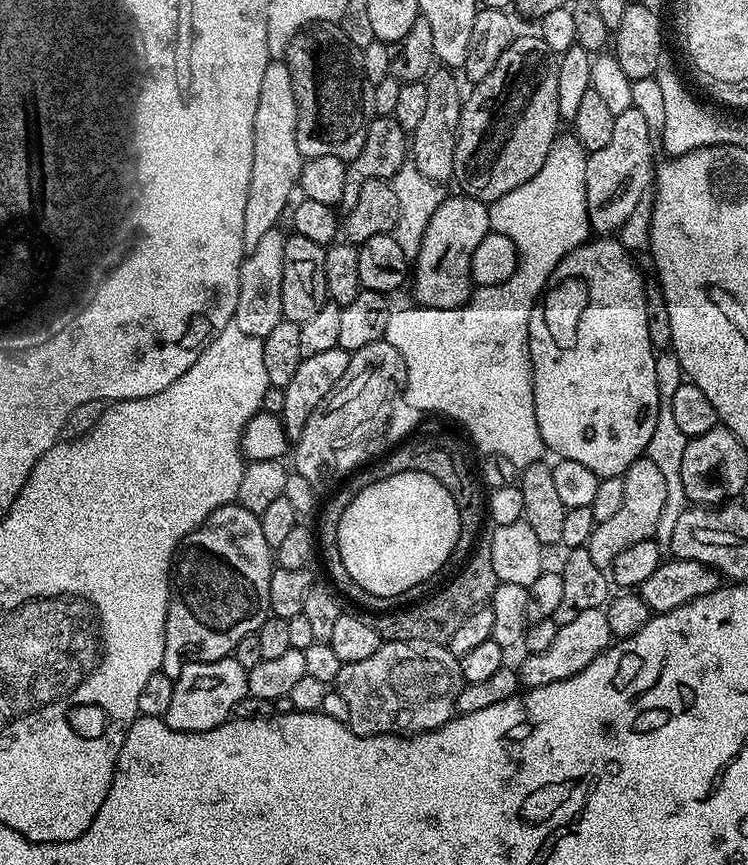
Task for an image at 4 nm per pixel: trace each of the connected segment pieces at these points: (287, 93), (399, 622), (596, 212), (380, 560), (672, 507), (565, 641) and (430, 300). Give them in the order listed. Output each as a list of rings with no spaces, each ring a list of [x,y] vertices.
[[[273,59],[266,66],[266,75],[262,78],[262,91],[258,94],[258,110],[254,113],[254,166],[250,166],[250,190],[246,194],[246,218],[242,221],[242,238],[245,253],[254,250],[258,242],[266,235],[266,230],[277,227],[281,222],[280,215],[290,208],[288,199],[297,191],[300,183],[300,165],[302,157],[298,150],[296,133],[296,115],[298,106],[294,102],[294,82],[283,59]]]
[[[487,538],[477,543],[472,555],[463,561],[461,568],[464,569],[441,592],[434,593],[429,600],[420,600],[409,608],[393,607],[391,610],[380,610],[375,614],[365,615],[366,626],[374,629],[380,635],[381,641],[421,640],[447,645],[454,630],[458,630],[458,626],[466,622],[466,618],[474,609],[487,605],[496,589],[498,581],[490,559],[490,542]]]
[[[631,108],[626,110],[622,114],[616,116],[616,121],[614,122],[614,131],[612,137],[610,137],[610,142],[602,150],[594,150],[588,153],[588,161],[586,162],[586,206],[588,207],[588,226],[593,233],[596,234],[616,234],[619,233],[620,228],[626,222],[626,218],[630,218],[630,214],[634,210],[634,206],[638,206],[640,200],[645,199],[646,193],[644,192],[653,187],[654,184],[654,163],[652,164],[652,140],[654,144],[654,134],[646,126],[646,122],[642,119],[642,114],[638,114],[638,110]]]
[[[394,474],[366,486],[366,490],[359,492],[354,502],[346,506],[336,527],[336,541],[342,554],[342,566],[346,566],[346,574],[350,574],[350,578],[354,578],[362,590],[375,596],[395,598],[418,587],[423,580],[430,579],[444,563],[452,560],[452,552],[460,541],[461,509],[450,490],[446,490],[438,478],[430,478],[430,474]]]
[[[664,350],[657,355],[654,362],[654,378],[658,378],[660,409],[658,410],[658,423],[654,426],[654,434],[650,434],[646,458],[650,462],[654,462],[654,466],[658,466],[662,479],[666,481],[666,506],[662,506],[662,518],[658,518],[656,532],[668,532],[672,536],[678,518],[682,518],[685,508],[689,507],[690,504],[686,498],[686,490],[682,490],[682,454],[686,450],[690,438],[686,434],[682,434],[672,409],[674,393],[678,391],[678,386],[685,379],[675,352]]]
[[[604,608],[582,610],[578,618],[560,625],[558,634],[554,634],[554,642],[548,649],[529,652],[523,657],[525,660],[518,664],[521,685],[525,689],[537,688],[550,686],[550,682],[562,682],[566,678],[574,678],[574,674],[586,670],[586,666],[590,666],[590,662],[594,662],[598,654],[605,652],[613,640],[608,614]]]
[[[463,194],[449,195],[434,210],[418,254],[414,258],[414,271],[410,276],[410,288],[416,295],[415,303],[422,308],[450,310],[462,306],[474,291],[470,275],[470,257],[478,242],[486,238],[488,227],[488,204]]]

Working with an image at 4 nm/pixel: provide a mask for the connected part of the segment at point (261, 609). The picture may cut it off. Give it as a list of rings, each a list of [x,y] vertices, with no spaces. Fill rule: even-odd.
[[[233,502],[216,508],[210,514],[210,518],[206,518],[206,522],[200,527],[194,529],[182,541],[178,549],[179,559],[175,561],[174,571],[170,577],[172,585],[172,593],[170,594],[170,602],[168,603],[168,613],[166,614],[166,638],[164,639],[164,657],[162,658],[162,671],[164,671],[171,680],[176,681],[178,674],[184,668],[185,664],[194,660],[223,660],[231,657],[235,653],[238,642],[242,642],[242,638],[255,634],[262,626],[262,622],[266,622],[272,611],[270,606],[270,578],[272,577],[272,569],[274,567],[274,549],[266,542],[266,537],[262,534],[262,522],[259,515],[252,513],[239,502]]]

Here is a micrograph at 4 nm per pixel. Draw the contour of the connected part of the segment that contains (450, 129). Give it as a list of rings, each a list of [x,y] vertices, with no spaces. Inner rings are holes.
[[[443,66],[429,72],[427,80],[423,81],[426,86],[426,114],[410,134],[410,162],[422,170],[426,178],[437,182],[451,181],[454,170],[454,146],[460,121],[462,91],[452,76],[455,75]]]

